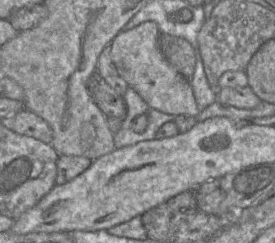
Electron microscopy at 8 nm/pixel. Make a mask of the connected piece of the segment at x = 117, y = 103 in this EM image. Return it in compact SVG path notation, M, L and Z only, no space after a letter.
M95 71L88 80L88 91L100 110L107 118L124 119L127 114L127 106L123 96L119 95L98 73Z

